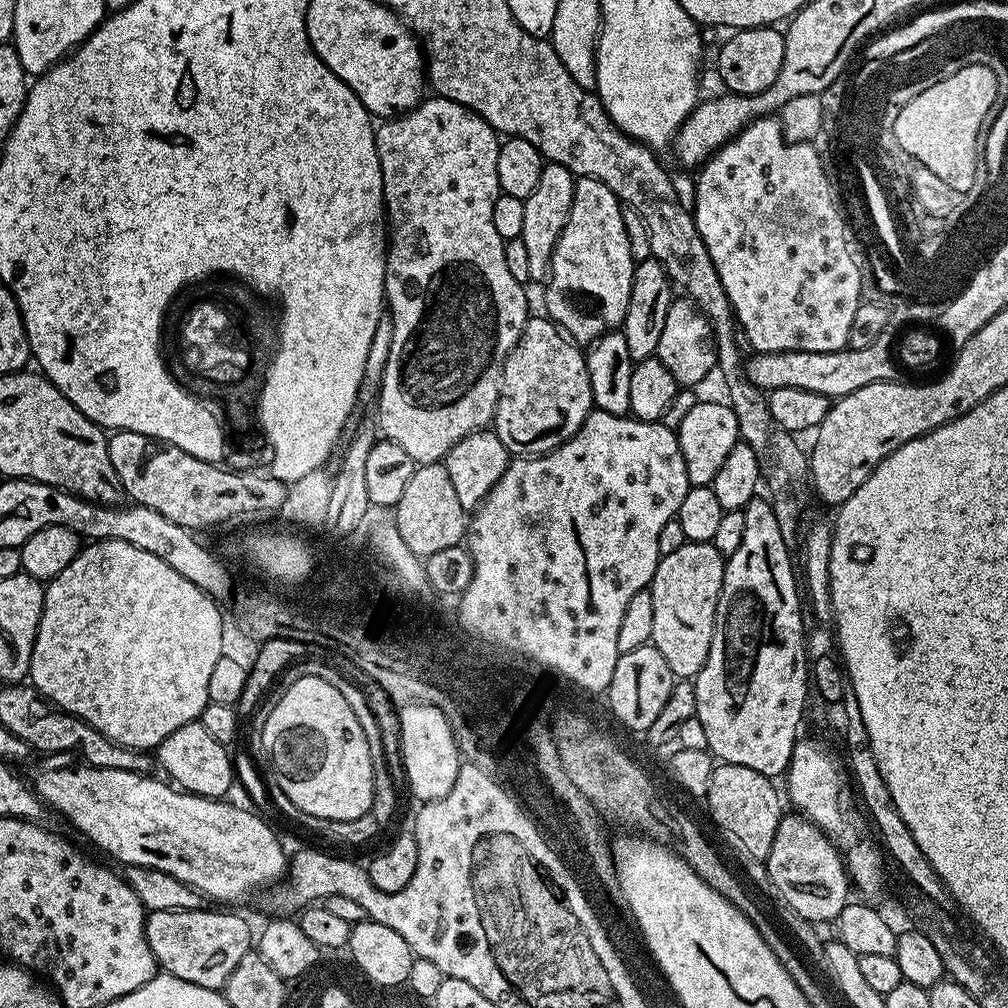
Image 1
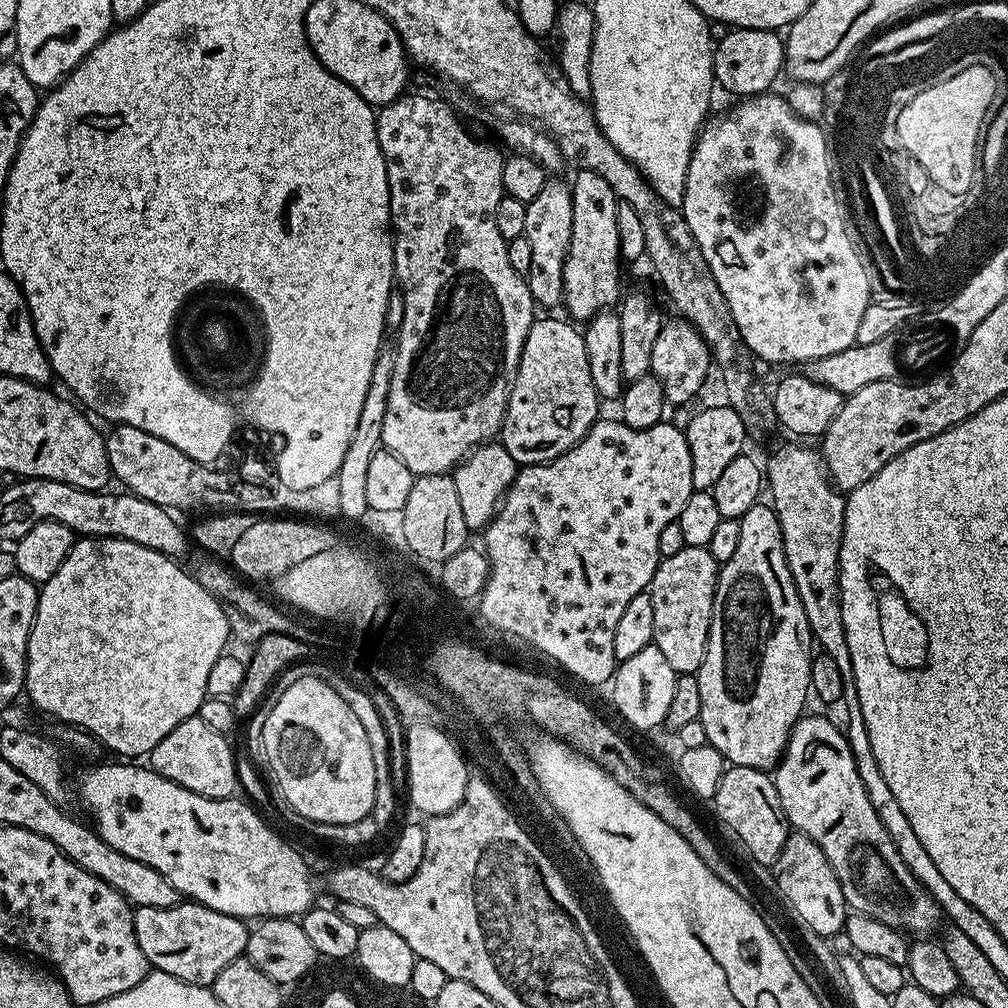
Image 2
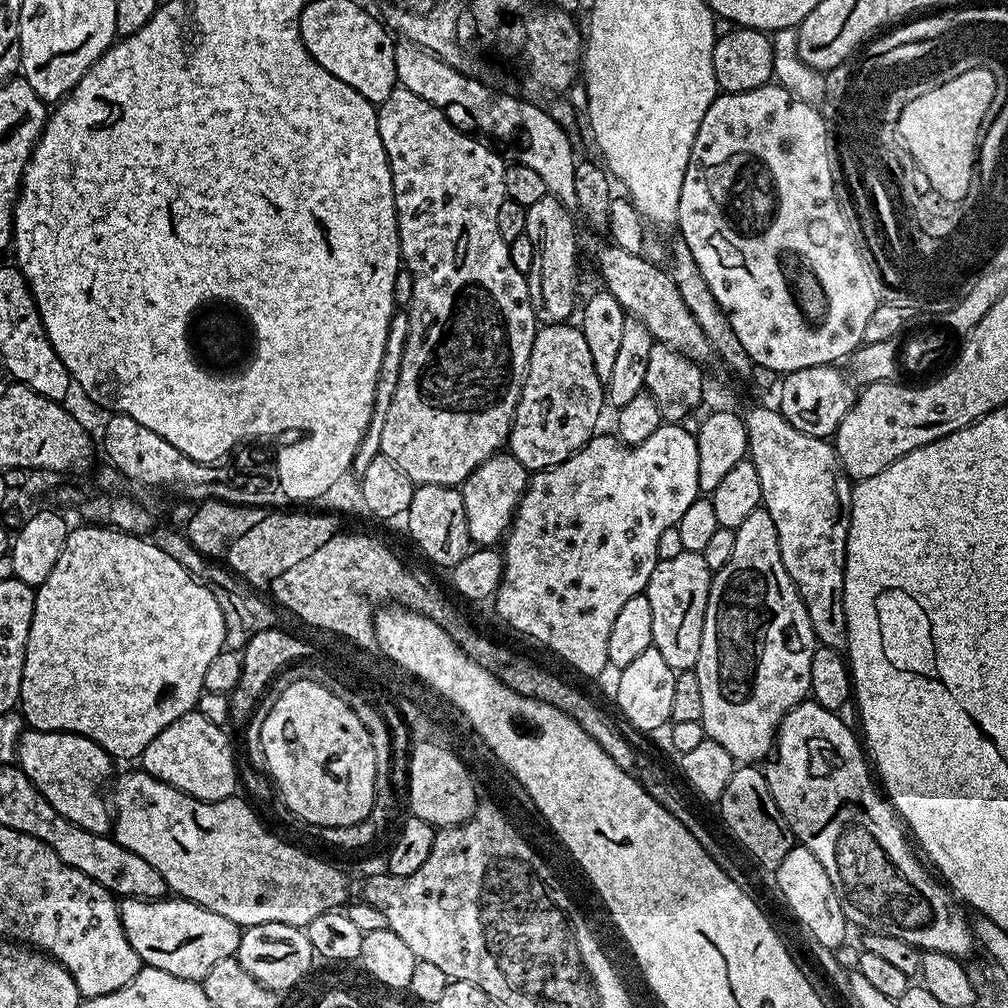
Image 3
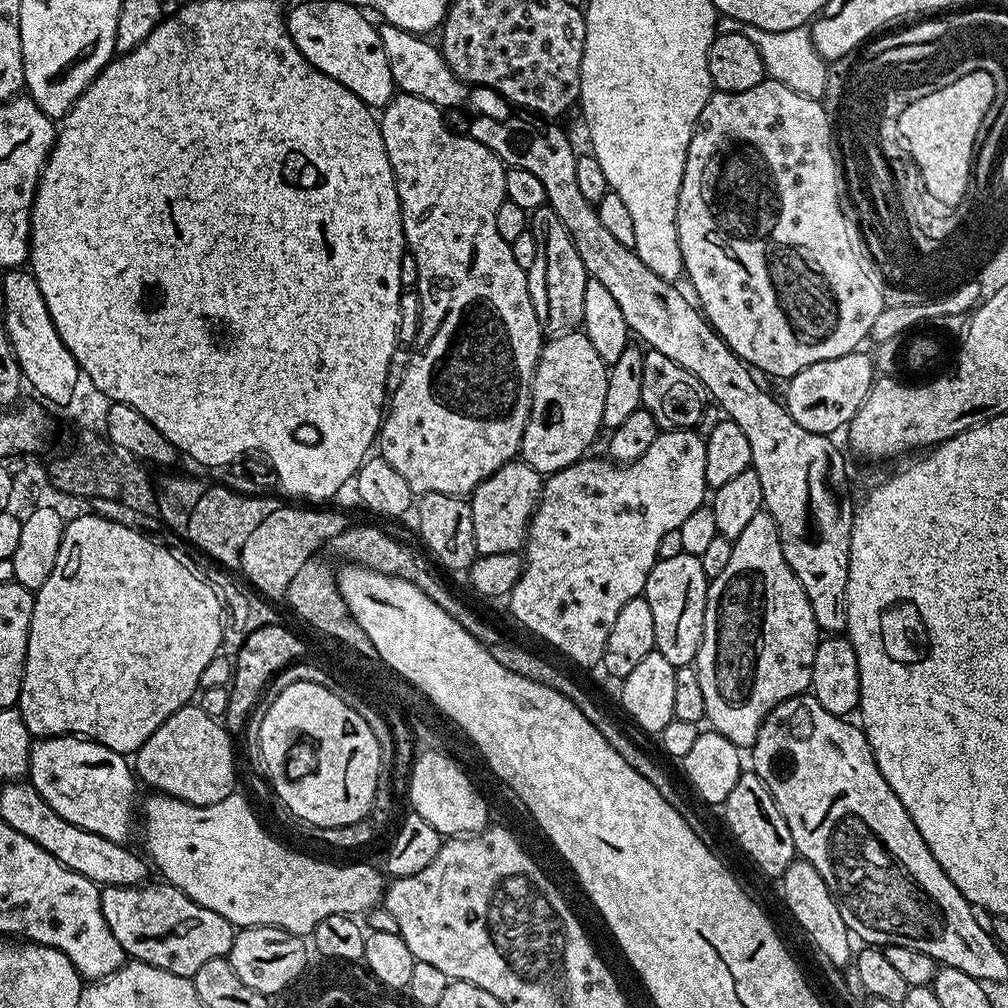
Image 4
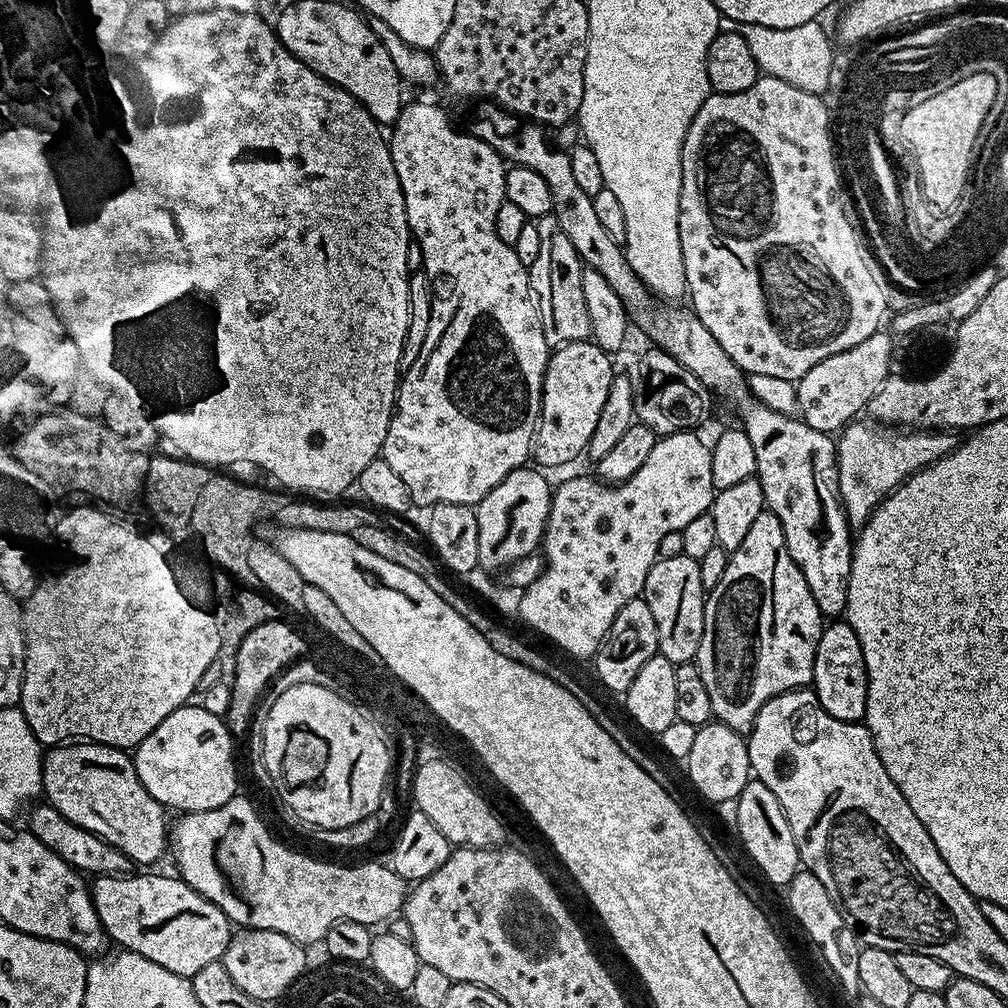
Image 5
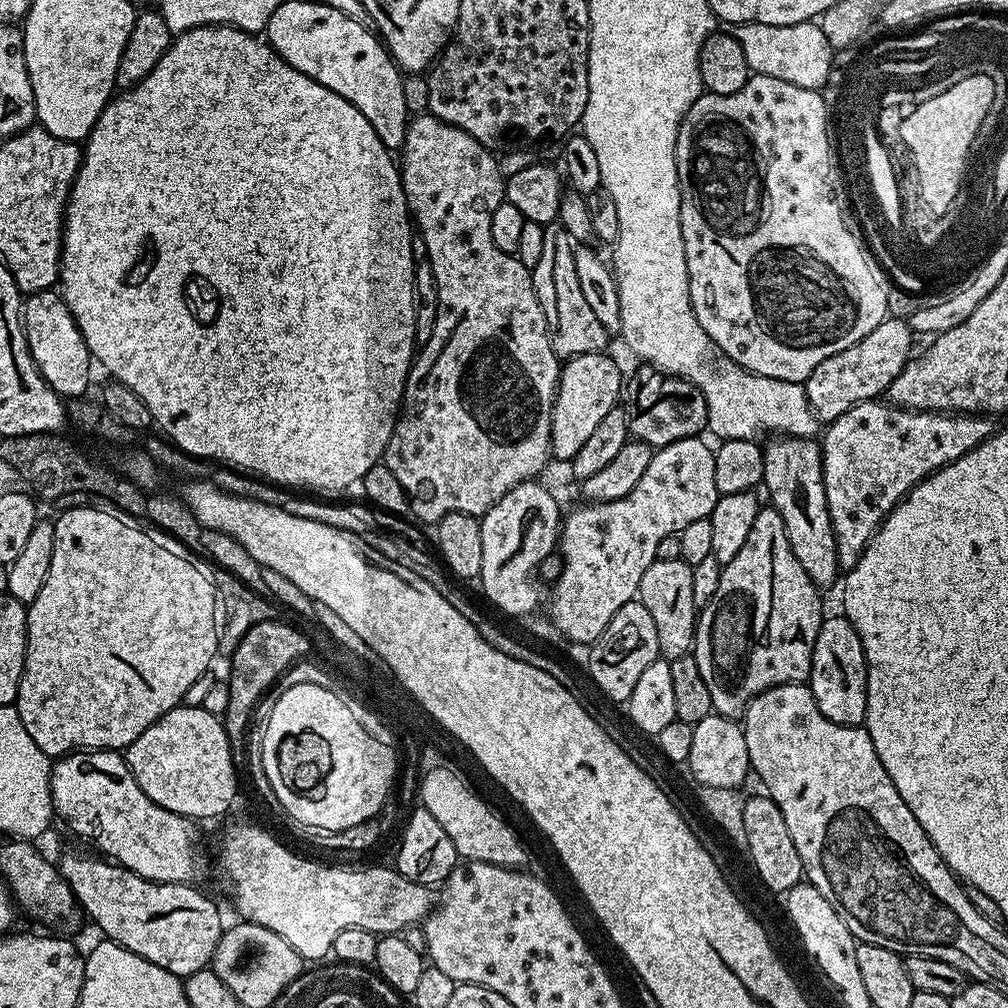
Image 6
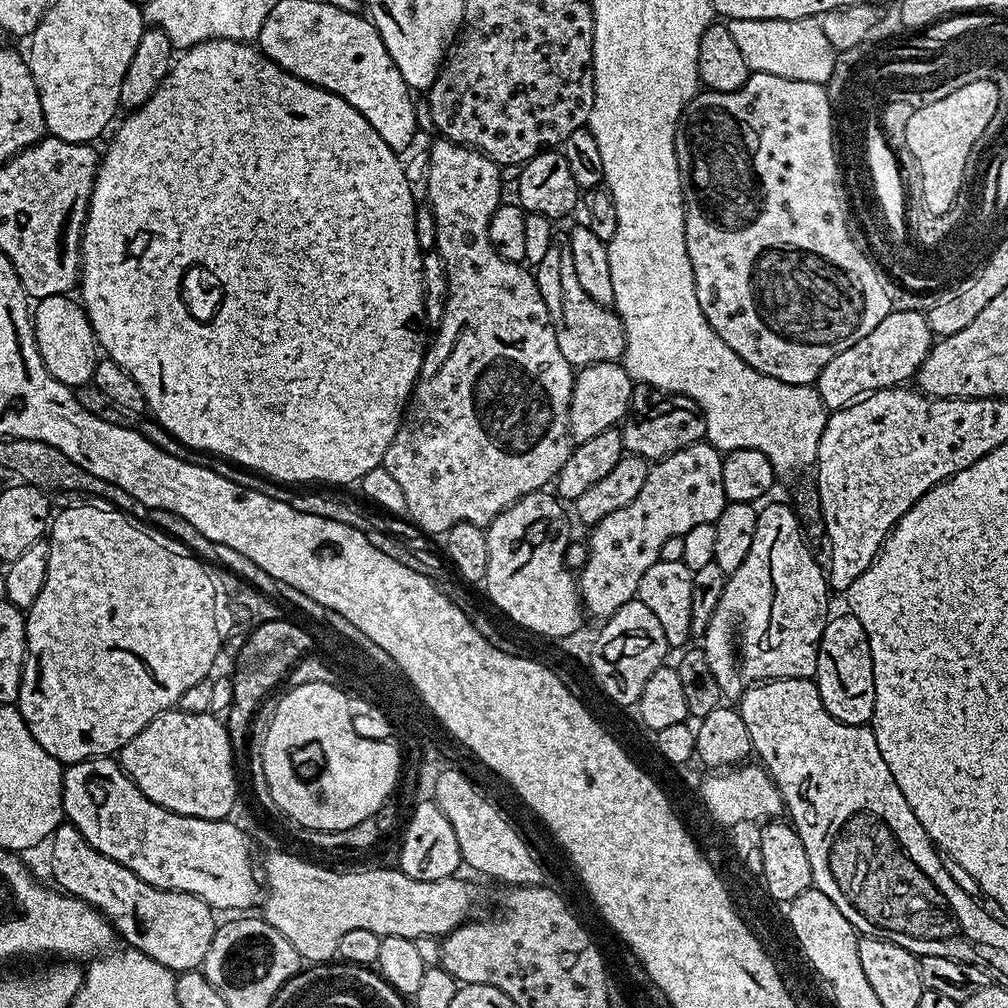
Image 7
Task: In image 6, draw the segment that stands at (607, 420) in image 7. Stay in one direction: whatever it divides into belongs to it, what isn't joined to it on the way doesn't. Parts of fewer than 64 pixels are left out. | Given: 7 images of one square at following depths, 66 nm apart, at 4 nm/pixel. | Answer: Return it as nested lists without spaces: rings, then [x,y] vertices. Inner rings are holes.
[[[591,352],[590,354],[578,354],[567,357],[563,361],[560,370],[560,381],[556,387],[556,401],[552,404],[552,425],[550,426],[550,442],[552,443],[551,455],[556,456],[564,462],[571,462],[582,450],[582,445],[586,443],[586,438],[590,438],[590,433],[597,428],[598,422],[610,414],[612,408],[617,407],[618,399],[622,396],[622,376],[620,380],[620,368],[604,352]]]

